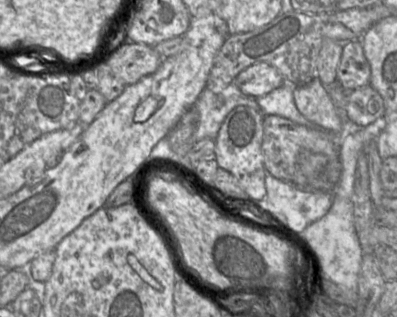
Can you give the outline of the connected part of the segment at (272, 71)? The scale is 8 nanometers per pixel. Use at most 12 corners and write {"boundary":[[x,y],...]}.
{"boundary":[[257,63],[234,83],[243,94],[261,97],[285,80],[273,66]]}

